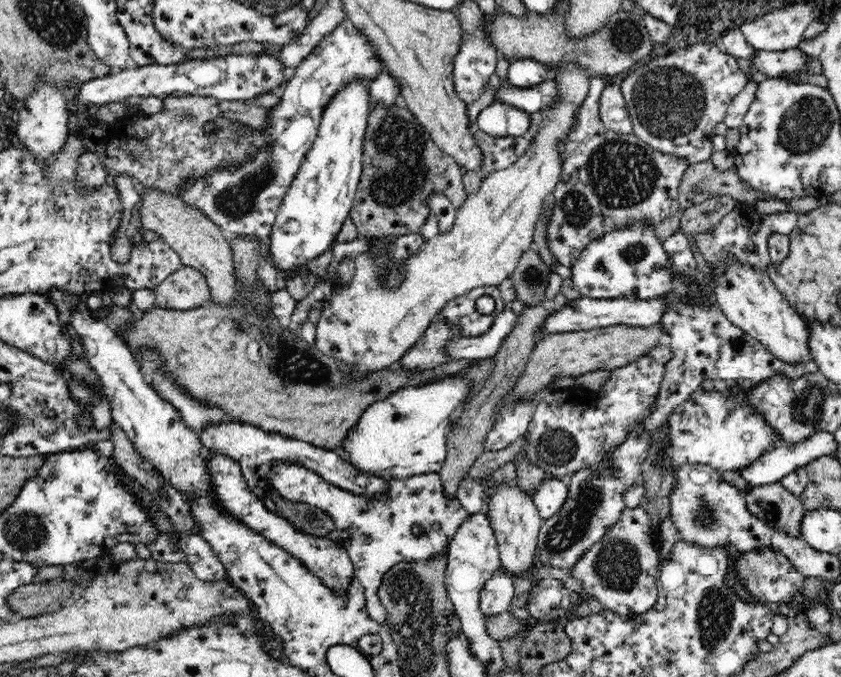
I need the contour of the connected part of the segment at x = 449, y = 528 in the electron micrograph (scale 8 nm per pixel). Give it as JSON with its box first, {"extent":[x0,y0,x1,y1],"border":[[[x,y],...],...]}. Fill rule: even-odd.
{"extent":[268,462,469,624],"border":[[[278,462],[272,472],[268,474],[270,482],[278,494],[291,502],[309,504],[311,507],[325,510],[334,519],[335,528],[340,532],[340,545],[346,549],[350,560],[353,562],[353,576],[362,583],[364,587],[367,611],[372,620],[385,624],[386,611],[379,597],[379,588],[383,576],[395,564],[405,562],[425,561],[434,559],[446,553],[448,543],[452,540],[458,527],[469,517],[469,512],[453,497],[444,495],[444,487],[439,473],[422,473],[418,476],[408,476],[406,478],[390,478],[386,480],[389,490],[378,499],[366,499],[366,497],[356,496],[352,492],[340,489],[329,482],[326,482],[317,472],[304,468],[301,464],[291,462]],[[419,524],[424,528],[421,535],[412,533],[412,526]]]}

